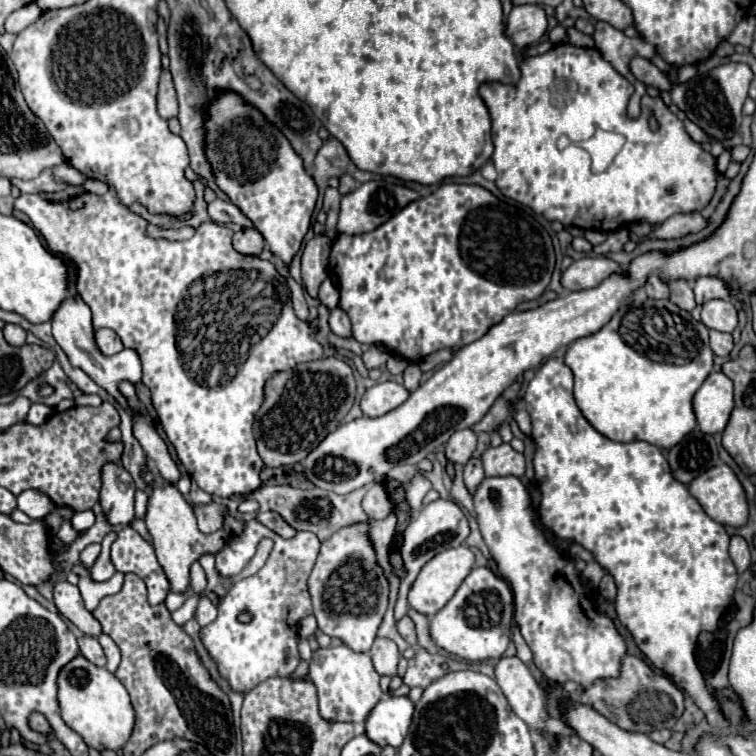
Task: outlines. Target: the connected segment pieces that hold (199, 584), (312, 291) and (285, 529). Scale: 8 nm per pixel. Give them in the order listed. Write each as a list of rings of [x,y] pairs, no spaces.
[[[196,560],[192,566],[190,566],[190,586],[196,594],[202,594],[204,588],[206,588],[206,574],[200,566],[200,562]]]
[[[314,236],[306,242],[302,252],[302,280],[304,288],[312,298],[318,298],[318,288],[328,276],[330,240],[326,236]]]
[[[260,512],[260,514],[256,514],[256,520],[262,522],[266,528],[274,530],[276,534],[280,534],[282,538],[292,538],[296,534],[296,530],[292,526],[288,526],[276,512]]]

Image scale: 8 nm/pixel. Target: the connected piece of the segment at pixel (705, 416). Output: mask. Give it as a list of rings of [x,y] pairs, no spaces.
[[[712,372],[694,394],[692,408],[704,434],[722,432],[734,408],[732,380],[724,372]]]

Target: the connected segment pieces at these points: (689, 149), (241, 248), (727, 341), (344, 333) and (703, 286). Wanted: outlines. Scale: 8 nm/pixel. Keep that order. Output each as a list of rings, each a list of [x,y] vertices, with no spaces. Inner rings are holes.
[[[568,42],[556,44],[544,54],[524,58],[520,62],[520,80],[516,84],[484,82],[480,86],[480,96],[492,120],[492,142],[494,142],[492,164],[498,172],[496,186],[500,186],[500,192],[532,208],[536,214],[544,216],[550,222],[558,220],[566,226],[574,224],[578,228],[596,228],[604,232],[612,232],[616,228],[630,226],[640,220],[662,224],[674,212],[702,210],[710,202],[716,188],[714,158],[708,152],[704,152],[700,144],[696,144],[686,134],[682,120],[678,120],[666,108],[662,98],[650,98],[648,94],[642,96],[642,114],[640,118],[630,120],[626,114],[626,106],[632,94],[634,94],[634,86],[622,74],[618,74],[612,68],[612,64],[604,60],[604,56],[596,48],[578,48]],[[650,116],[658,118],[660,122],[658,132],[650,130],[648,126]]]
[[[242,228],[234,234],[234,248],[240,254],[258,256],[264,250],[264,238],[256,228]]]
[[[710,330],[710,348],[716,356],[728,356],[732,350],[732,334]]]
[[[336,306],[330,310],[330,318],[328,318],[328,324],[330,324],[330,330],[342,338],[350,338],[352,336],[352,324],[350,324],[350,318],[348,314]]]
[[[702,276],[694,282],[694,294],[696,294],[696,304],[704,304],[714,298],[728,298],[728,290],[722,280],[714,276]]]

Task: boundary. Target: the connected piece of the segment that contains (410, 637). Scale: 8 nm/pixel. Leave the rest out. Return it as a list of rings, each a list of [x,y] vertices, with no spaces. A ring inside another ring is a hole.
[[[404,616],[402,620],[396,622],[396,628],[398,628],[398,634],[410,644],[410,646],[416,646],[416,630],[414,630],[414,622]]]

